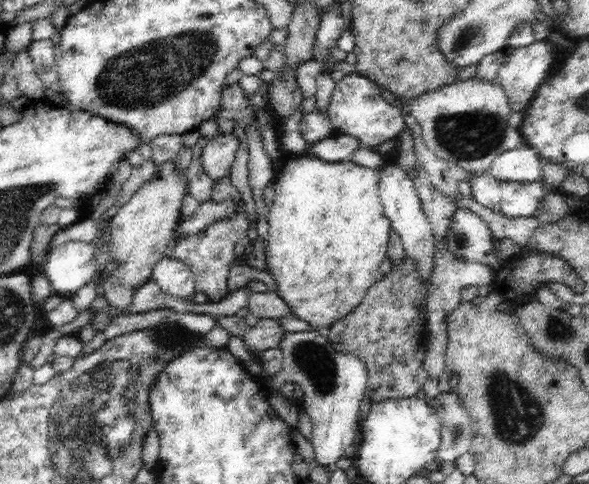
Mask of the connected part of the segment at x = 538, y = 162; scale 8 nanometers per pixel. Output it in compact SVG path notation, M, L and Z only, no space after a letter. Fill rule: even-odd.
M527 144L501 153L488 168L490 176L507 182L535 182L542 178L544 161Z

